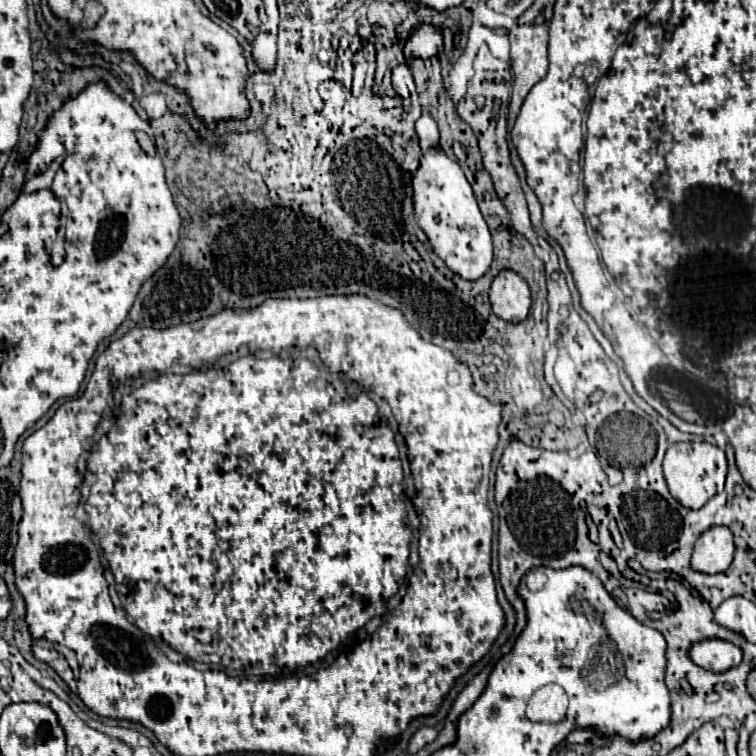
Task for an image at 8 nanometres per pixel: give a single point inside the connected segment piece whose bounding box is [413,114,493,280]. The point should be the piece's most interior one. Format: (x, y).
(447, 211)

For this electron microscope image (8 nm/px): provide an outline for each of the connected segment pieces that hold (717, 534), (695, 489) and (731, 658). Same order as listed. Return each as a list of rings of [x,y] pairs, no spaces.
[[[713,526],[697,538],[691,568],[703,574],[723,572],[729,568],[733,552],[733,532],[727,526]]]
[[[677,442],[667,448],[665,460],[663,460],[663,474],[669,484],[669,490],[673,498],[685,506],[699,510],[705,506],[715,494],[723,492],[725,476],[727,476],[727,460],[725,452],[719,450],[713,444],[707,442]]]
[[[709,638],[701,642],[693,642],[689,648],[691,660],[711,672],[725,672],[741,662],[741,648],[733,642],[721,638]]]

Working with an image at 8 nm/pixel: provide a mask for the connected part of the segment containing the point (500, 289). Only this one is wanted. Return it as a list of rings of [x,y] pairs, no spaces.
[[[501,270],[491,284],[491,308],[507,322],[521,322],[531,308],[531,292],[527,282],[513,270]]]

